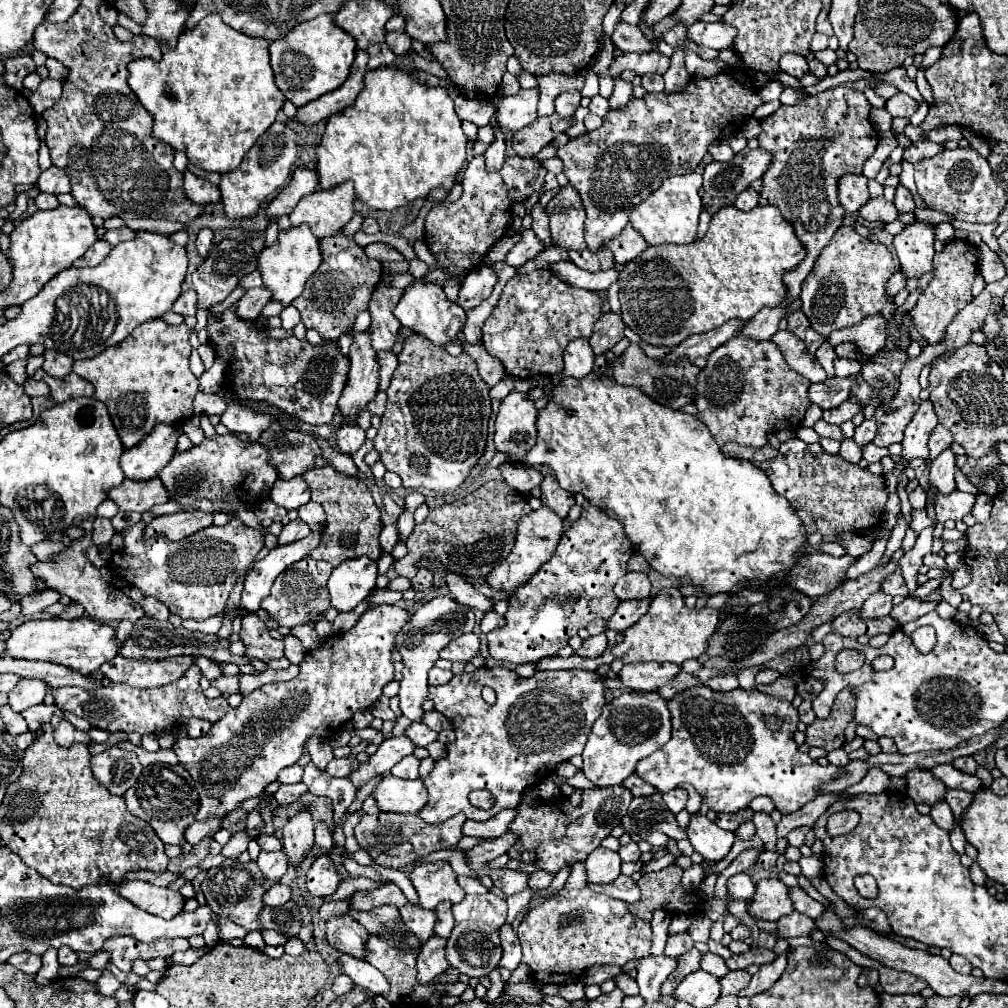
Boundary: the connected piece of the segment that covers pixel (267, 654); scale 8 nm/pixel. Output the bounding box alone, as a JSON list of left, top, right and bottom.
[240,614,284,660]

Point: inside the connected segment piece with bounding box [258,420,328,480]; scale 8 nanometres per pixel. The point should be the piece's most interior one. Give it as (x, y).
(291, 453)

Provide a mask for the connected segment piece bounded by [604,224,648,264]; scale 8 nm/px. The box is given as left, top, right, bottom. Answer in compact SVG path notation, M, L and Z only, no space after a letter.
M630 224L622 230L620 236L608 240L604 246L614 252L616 264L632 262L632 258L638 258L644 252L644 248L648 248L646 240Z

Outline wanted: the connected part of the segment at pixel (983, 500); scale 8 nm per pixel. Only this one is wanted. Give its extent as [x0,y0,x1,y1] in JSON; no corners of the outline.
[972,494,993,523]

